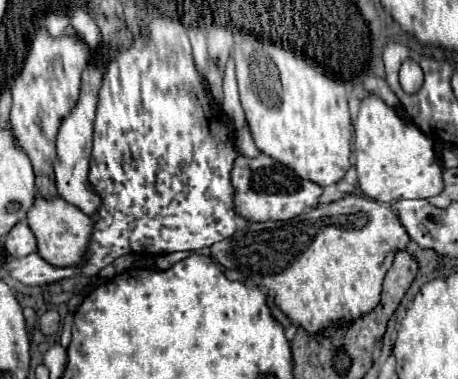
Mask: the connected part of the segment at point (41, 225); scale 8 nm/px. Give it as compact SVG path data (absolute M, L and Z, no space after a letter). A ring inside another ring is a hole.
M36 194L34 204L28 210L26 222L38 240L38 254L46 262L54 266L76 266L82 260L86 246L88 246L88 238L92 234L92 220L90 216L82 214L76 206L68 204L60 196L46 200L44 196ZM82 222L84 222L84 230L82 230Z

